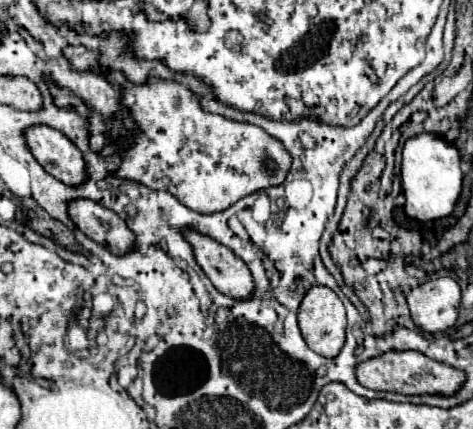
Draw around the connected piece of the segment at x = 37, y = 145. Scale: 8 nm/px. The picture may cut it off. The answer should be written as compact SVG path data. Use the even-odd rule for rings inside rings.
M30 126L24 132L28 150L40 166L66 184L78 184L86 178L86 166L80 150L58 130L50 126Z

